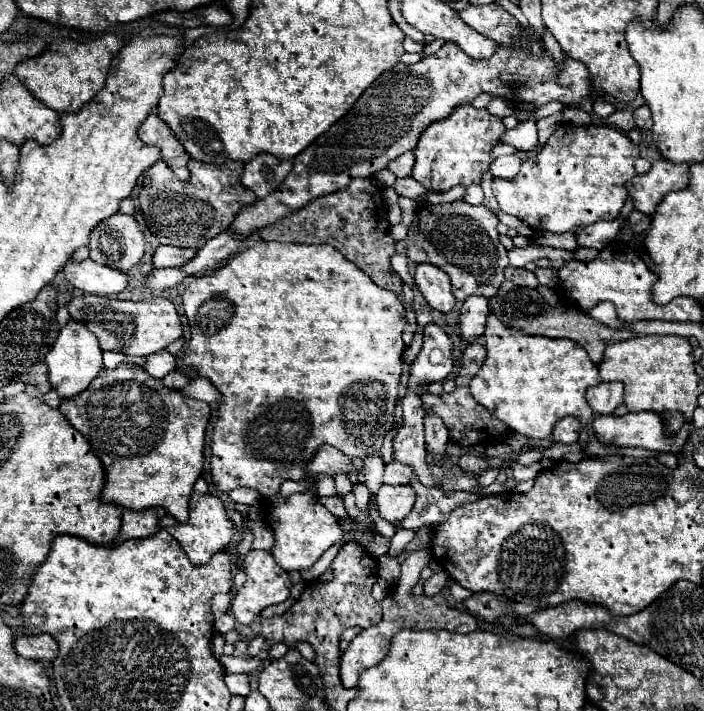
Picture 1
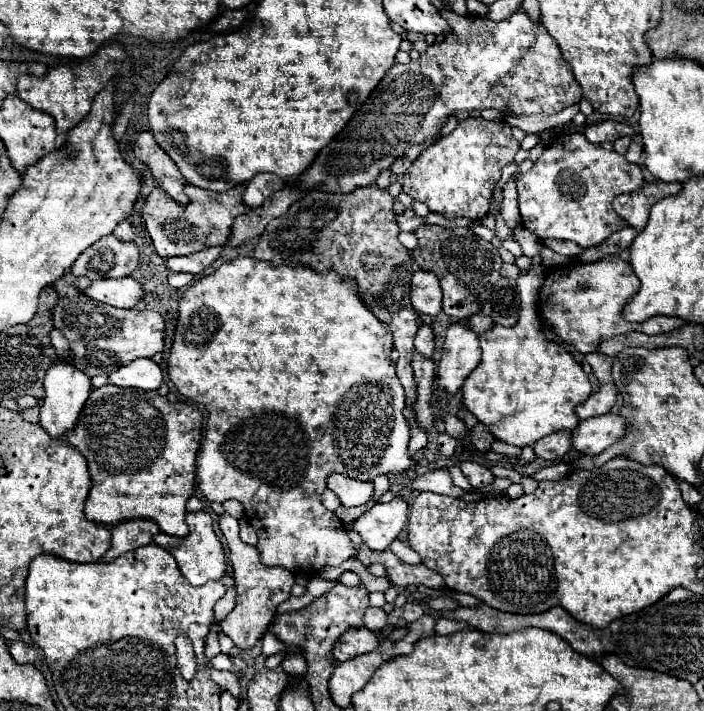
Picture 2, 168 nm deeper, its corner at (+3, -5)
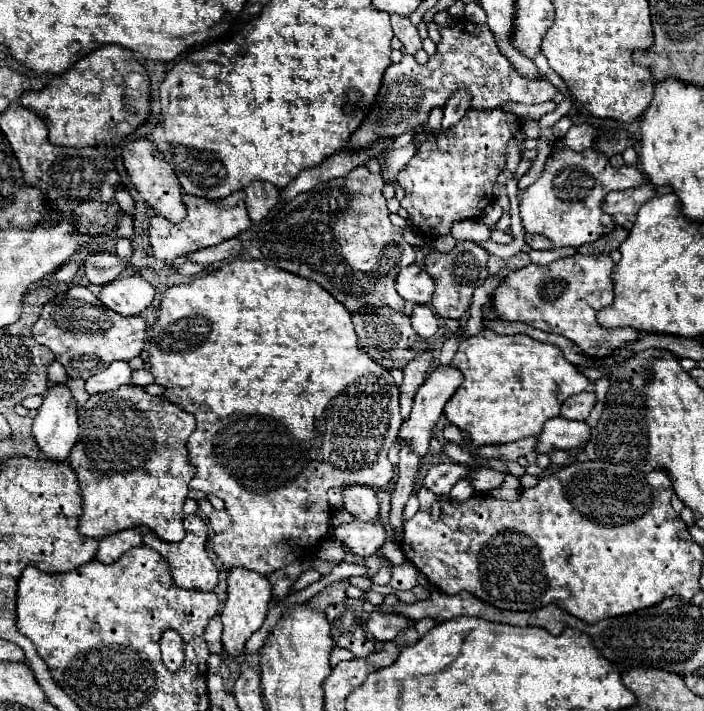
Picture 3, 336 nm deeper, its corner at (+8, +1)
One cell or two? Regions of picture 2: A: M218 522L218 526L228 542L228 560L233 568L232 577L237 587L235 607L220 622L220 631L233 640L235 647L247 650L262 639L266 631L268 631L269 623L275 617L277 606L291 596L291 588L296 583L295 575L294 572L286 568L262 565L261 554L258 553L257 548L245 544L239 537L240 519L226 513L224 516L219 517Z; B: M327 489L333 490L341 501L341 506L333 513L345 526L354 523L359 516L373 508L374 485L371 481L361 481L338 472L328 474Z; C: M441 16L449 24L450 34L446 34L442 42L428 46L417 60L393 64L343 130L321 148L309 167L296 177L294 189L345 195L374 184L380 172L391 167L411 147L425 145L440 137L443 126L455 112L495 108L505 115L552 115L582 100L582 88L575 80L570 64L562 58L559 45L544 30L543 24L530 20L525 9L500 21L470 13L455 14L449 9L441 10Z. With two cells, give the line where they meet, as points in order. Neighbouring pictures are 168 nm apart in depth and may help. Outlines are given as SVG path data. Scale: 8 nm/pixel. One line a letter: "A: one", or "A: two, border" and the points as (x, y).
A: one
B: two, border (372, 497), (364, 503), (352, 507), (341, 504)
C: one

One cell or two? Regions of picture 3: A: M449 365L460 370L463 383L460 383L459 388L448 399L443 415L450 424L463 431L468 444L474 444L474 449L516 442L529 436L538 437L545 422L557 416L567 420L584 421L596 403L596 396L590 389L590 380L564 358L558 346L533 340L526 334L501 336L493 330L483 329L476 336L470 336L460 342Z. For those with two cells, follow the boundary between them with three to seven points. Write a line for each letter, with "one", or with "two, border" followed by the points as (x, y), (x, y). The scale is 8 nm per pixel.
A: two, border (590, 389), (570, 395), (561, 404), (559, 415)

